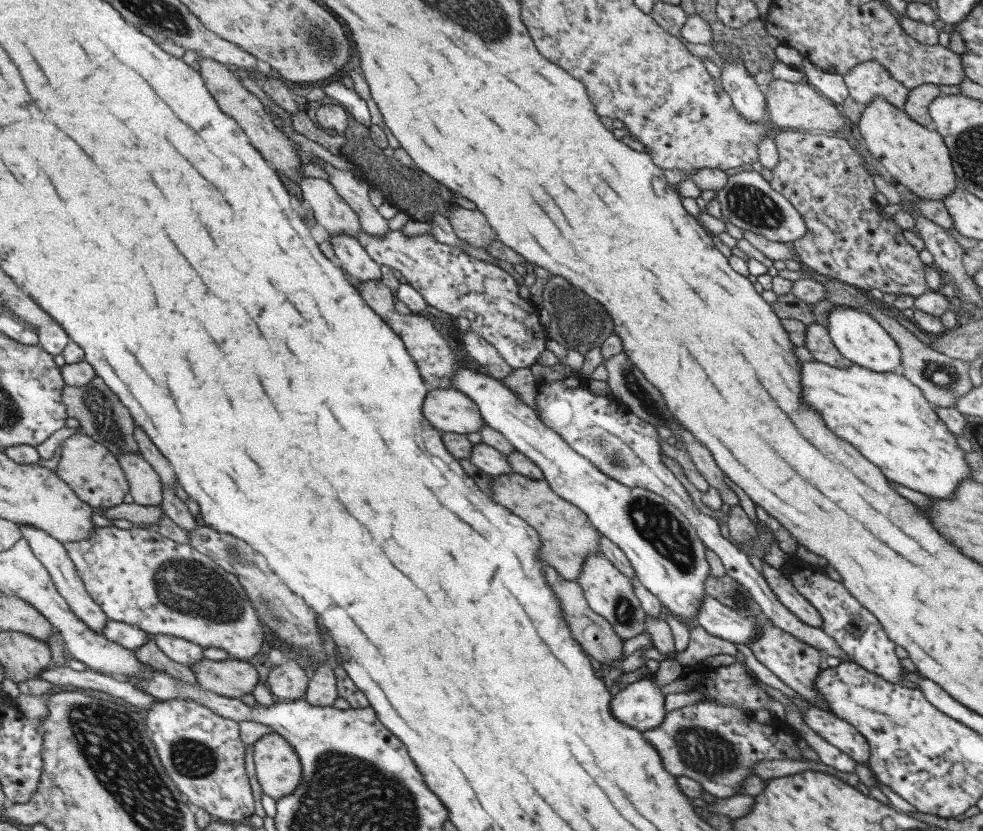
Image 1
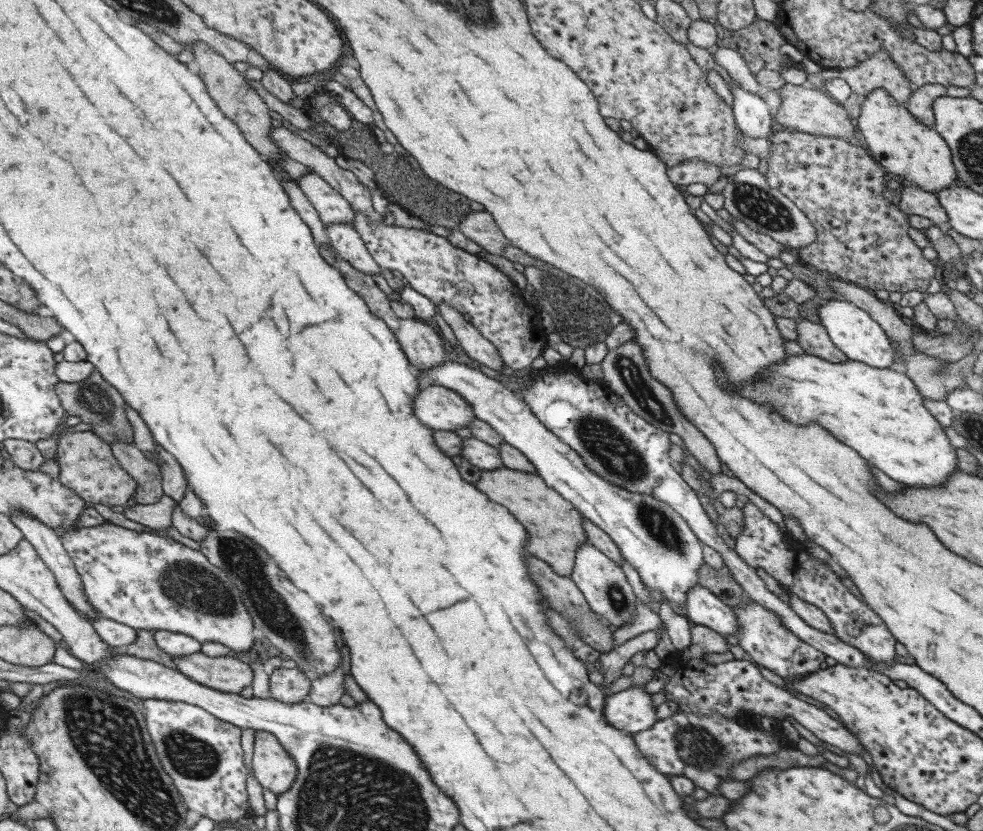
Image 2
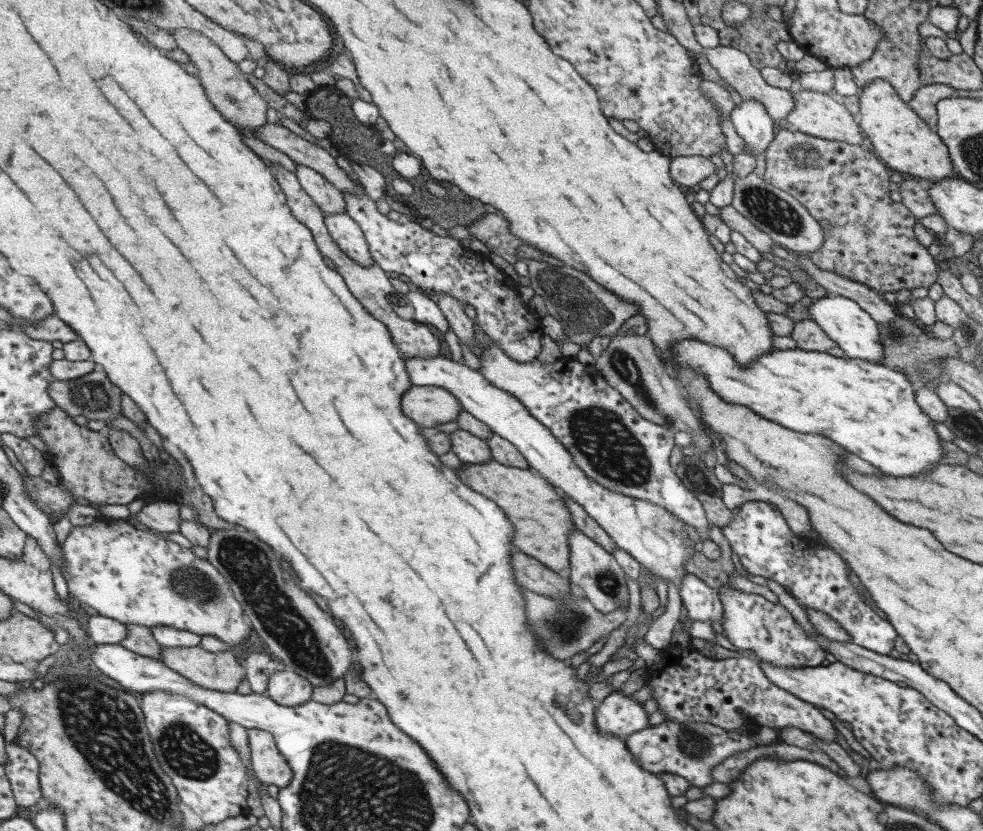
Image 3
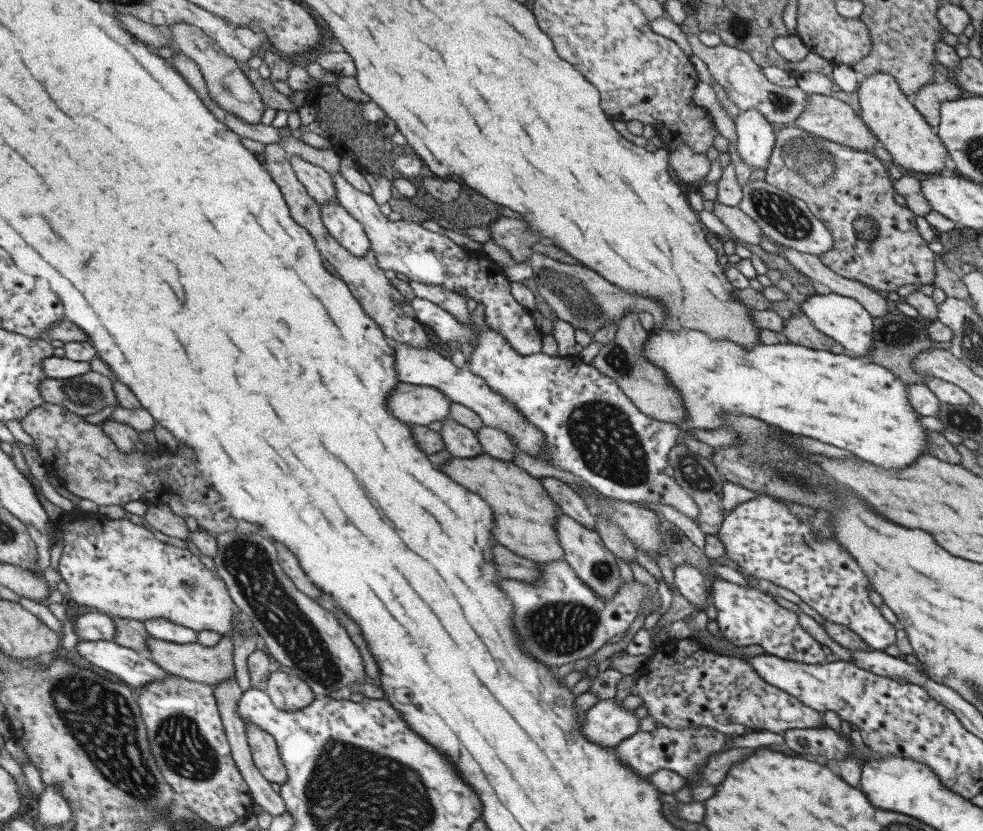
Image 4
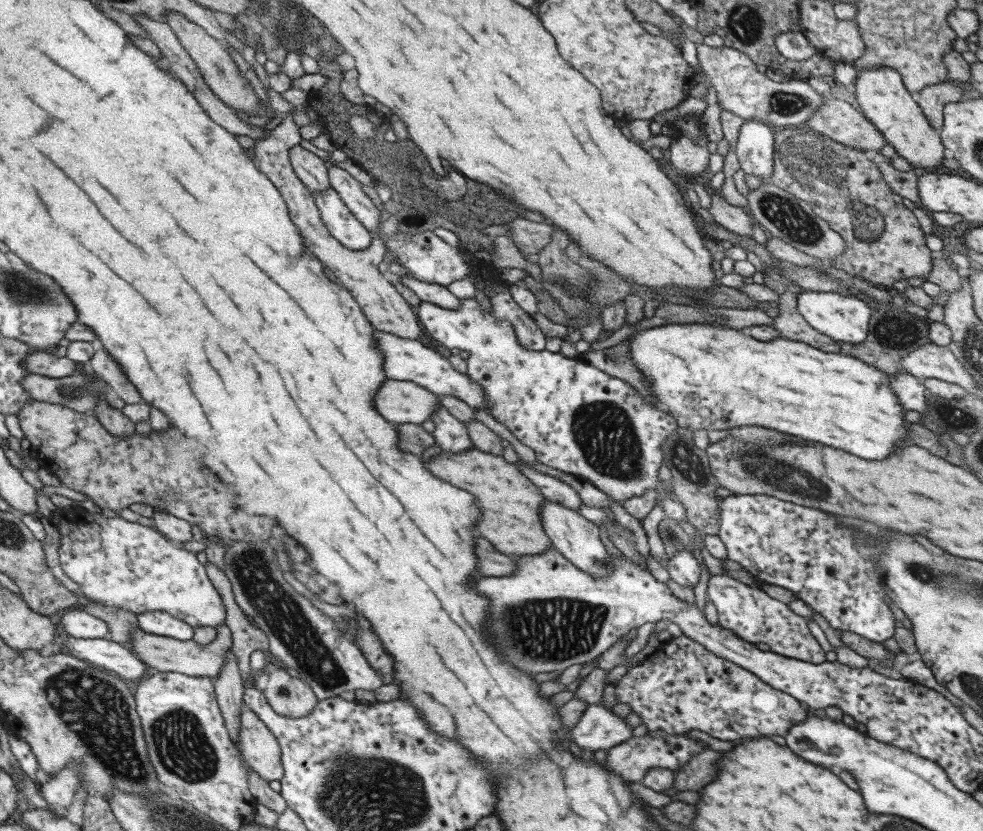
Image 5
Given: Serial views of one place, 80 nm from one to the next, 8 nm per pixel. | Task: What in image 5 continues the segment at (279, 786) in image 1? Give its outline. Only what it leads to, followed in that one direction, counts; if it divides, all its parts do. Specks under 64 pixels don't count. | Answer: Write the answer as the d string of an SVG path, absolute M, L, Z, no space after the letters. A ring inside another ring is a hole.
M241 703L239 730L236 738L240 758L263 780L279 780L283 774L280 763L280 746L255 713Z

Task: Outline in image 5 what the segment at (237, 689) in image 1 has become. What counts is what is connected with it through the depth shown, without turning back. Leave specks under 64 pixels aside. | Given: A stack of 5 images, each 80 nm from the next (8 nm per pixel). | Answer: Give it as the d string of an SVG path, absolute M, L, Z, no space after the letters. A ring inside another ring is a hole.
M220 624L216 629L215 638L209 644L197 644L192 638L189 640L177 640L173 637L159 636L143 632L139 627L130 632L130 641L125 645L141 662L149 668L155 668L159 672L178 672L182 675L194 677L211 677L218 675L219 669L224 663L224 654L232 646L230 630L225 624Z

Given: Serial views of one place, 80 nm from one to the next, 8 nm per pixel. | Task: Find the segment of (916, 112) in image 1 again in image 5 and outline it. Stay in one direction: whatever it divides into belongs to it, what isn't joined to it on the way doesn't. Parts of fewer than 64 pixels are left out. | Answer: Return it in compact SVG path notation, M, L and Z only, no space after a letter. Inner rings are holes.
M949 81L927 85L917 92L915 102L922 110L927 123L936 131L942 127L943 107L949 102L961 101L963 92Z

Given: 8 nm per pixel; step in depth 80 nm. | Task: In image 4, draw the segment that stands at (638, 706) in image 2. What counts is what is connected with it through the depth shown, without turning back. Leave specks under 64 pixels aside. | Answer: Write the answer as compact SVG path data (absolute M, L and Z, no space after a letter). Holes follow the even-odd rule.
M612 699L599 700L584 712L580 733L593 744L615 746L638 731L638 720L633 710L623 709Z

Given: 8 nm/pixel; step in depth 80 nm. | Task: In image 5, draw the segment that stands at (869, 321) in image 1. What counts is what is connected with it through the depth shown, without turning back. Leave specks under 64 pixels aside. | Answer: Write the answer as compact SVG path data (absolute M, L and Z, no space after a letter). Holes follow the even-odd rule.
M801 291L796 292L796 311L803 317L809 327L816 332L841 344L857 346L867 338L867 324L871 316L866 302L851 296L843 296L835 292Z

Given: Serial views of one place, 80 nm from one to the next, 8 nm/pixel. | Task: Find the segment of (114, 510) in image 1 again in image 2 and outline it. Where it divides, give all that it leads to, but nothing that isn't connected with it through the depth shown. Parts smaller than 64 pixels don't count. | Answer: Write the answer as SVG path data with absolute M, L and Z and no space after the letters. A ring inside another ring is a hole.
M163 495L156 503L146 505L127 505L123 511L123 516L133 520L143 526L162 531L172 526L171 513L176 502L169 496Z

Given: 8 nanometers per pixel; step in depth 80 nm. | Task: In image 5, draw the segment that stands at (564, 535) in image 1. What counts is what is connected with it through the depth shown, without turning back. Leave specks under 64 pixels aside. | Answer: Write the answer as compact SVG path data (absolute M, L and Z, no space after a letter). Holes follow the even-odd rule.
M474 448L461 454L441 451L424 464L435 478L471 493L479 508L479 524L475 530L491 542L497 552L515 557L541 555L553 547L540 523L540 504L545 498L516 465Z

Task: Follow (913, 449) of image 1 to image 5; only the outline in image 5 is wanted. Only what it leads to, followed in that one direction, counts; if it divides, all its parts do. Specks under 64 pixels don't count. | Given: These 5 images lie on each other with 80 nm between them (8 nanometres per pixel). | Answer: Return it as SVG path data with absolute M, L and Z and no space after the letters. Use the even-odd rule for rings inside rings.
M667 324L663 328L661 326L647 328L647 330L643 330L643 332L639 332L629 339L629 357L631 357L631 363L649 381L649 391L661 407L664 407L676 420L677 426L682 426L684 429L690 428L692 432L699 428L727 430L735 426L763 426L763 428L785 432L785 434L799 436L799 438L805 438L805 440L815 440L815 442L821 442L825 446L845 450L845 452L855 454L855 456L865 458L865 460L881 460L883 456L887 458L889 452L893 454L899 448L899 445L908 443L908 440L905 439L905 423L907 421L903 420L902 417L905 408L900 405L897 396L891 391L889 375L848 355L822 352L796 340L780 337L769 340L769 342L760 342L755 338L743 336L737 329L707 328L707 326L701 326L701 324Z

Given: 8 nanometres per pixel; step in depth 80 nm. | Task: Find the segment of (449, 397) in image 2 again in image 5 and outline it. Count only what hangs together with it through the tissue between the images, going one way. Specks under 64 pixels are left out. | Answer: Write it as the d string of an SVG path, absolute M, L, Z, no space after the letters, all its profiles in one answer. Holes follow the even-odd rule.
M387 379L372 398L375 410L387 421L419 425L430 419L440 401L434 393L417 384Z

